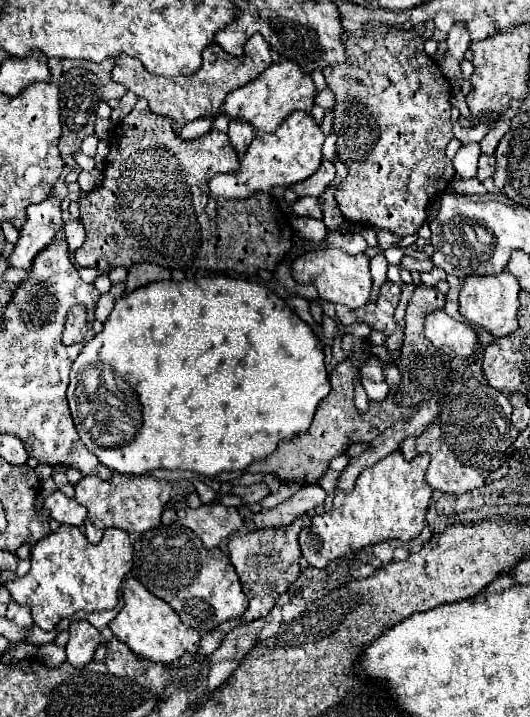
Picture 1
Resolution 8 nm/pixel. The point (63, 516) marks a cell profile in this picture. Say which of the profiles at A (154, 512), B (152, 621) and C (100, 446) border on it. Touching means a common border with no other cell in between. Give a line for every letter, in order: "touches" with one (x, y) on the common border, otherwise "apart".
A: touches (84, 506)
B: apart
C: apart

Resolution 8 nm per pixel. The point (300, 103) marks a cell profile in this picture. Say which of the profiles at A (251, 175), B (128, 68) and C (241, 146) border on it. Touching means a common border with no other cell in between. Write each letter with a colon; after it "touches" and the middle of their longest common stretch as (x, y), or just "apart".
A: touches (283, 120)
B: touches (243, 85)
C: touches (244, 122)

